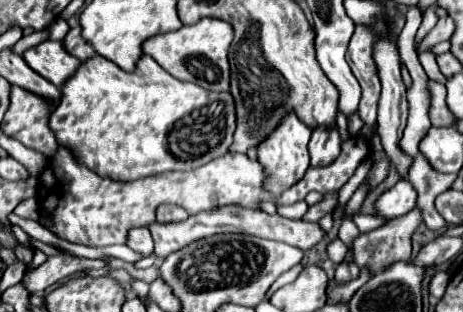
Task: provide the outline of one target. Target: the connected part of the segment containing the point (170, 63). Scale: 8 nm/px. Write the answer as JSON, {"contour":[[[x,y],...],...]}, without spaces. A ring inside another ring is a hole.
{"contour":[[[201,18],[197,24],[181,26],[175,32],[151,36],[151,40],[143,42],[143,54],[155,58],[169,74],[173,74],[179,80],[195,82],[197,86],[213,92],[229,92],[227,50],[231,40],[233,40],[233,28],[229,22],[219,18]]]}

